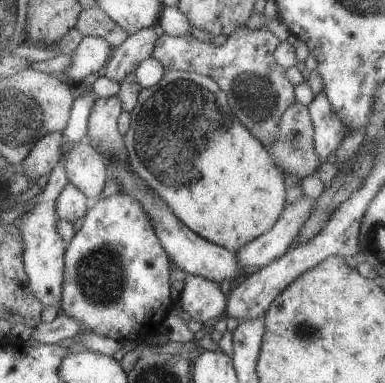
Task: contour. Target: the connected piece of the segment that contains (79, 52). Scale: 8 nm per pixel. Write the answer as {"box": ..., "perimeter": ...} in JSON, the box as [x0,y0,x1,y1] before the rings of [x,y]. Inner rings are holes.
{"box":[65,35,113,87],"perimeter":[[[87,35],[71,56],[70,66],[66,68],[65,74],[72,85],[82,87],[86,77],[99,72],[109,62],[113,56],[113,48],[105,39]]]}

